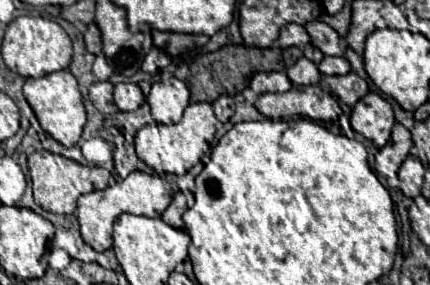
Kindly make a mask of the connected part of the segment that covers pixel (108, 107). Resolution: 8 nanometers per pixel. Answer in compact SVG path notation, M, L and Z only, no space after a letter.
M94 83L90 87L90 101L94 103L94 107L102 113L116 113L118 107L114 105L112 101L112 89L114 85L112 83Z

